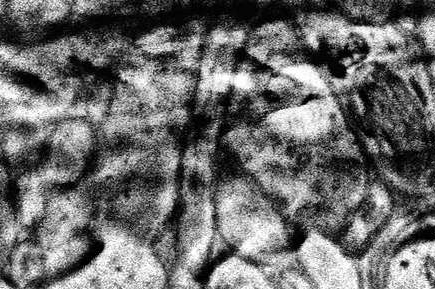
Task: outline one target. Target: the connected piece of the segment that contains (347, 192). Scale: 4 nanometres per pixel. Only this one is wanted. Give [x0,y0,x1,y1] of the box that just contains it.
[225,19,369,226]

